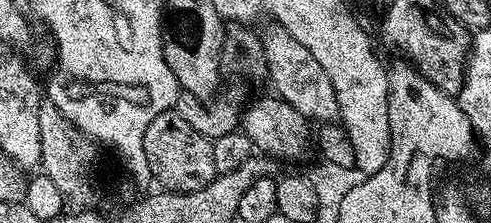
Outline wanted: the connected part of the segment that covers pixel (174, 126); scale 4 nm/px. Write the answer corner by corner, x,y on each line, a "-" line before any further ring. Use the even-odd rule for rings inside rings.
176,109
165,110
151,124
147,124
147,132
143,136
143,152
147,152
147,164
151,168
153,178
161,181
166,191
179,194
194,194
196,190
201,190
207,184
211,184
218,173
215,168
215,161
212,155
213,143
208,138
204,138
183,116
179,116

